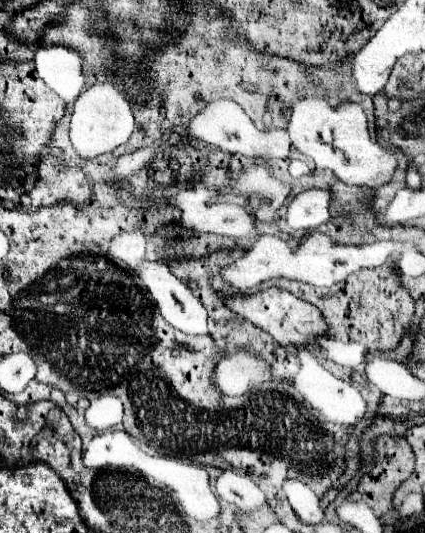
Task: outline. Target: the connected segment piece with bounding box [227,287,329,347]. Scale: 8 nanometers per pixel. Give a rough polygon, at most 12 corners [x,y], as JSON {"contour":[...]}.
{"contour":[[277,287],[227,305],[283,347],[317,345],[315,305]]}

